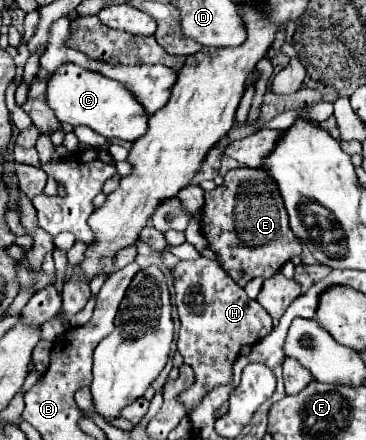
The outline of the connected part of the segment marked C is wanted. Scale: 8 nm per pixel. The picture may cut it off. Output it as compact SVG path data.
M62 65L56 69L48 81L48 105L54 109L60 123L70 125L86 125L92 131L108 137L108 139L122 139L122 141L138 141L146 133L148 113L136 101L130 91L114 79L106 79L100 73L82 69L78 65Z

